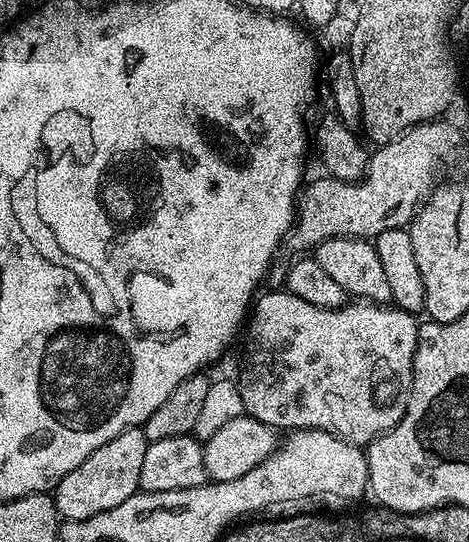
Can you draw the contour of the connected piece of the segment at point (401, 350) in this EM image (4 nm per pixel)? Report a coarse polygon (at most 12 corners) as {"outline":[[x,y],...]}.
{"outline":[[254,303],[237,385],[251,418],[360,448],[371,388],[413,374],[391,304]]}

